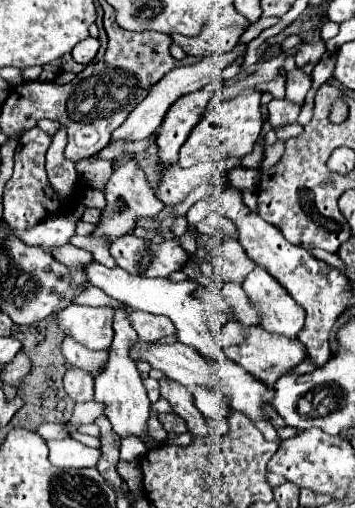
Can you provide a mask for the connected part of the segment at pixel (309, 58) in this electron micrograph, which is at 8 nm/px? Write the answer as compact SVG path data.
M318 41L318 43L300 43L294 59L296 59L298 67L310 69L310 67L314 67L322 59L324 53L326 53L326 43L324 41Z

